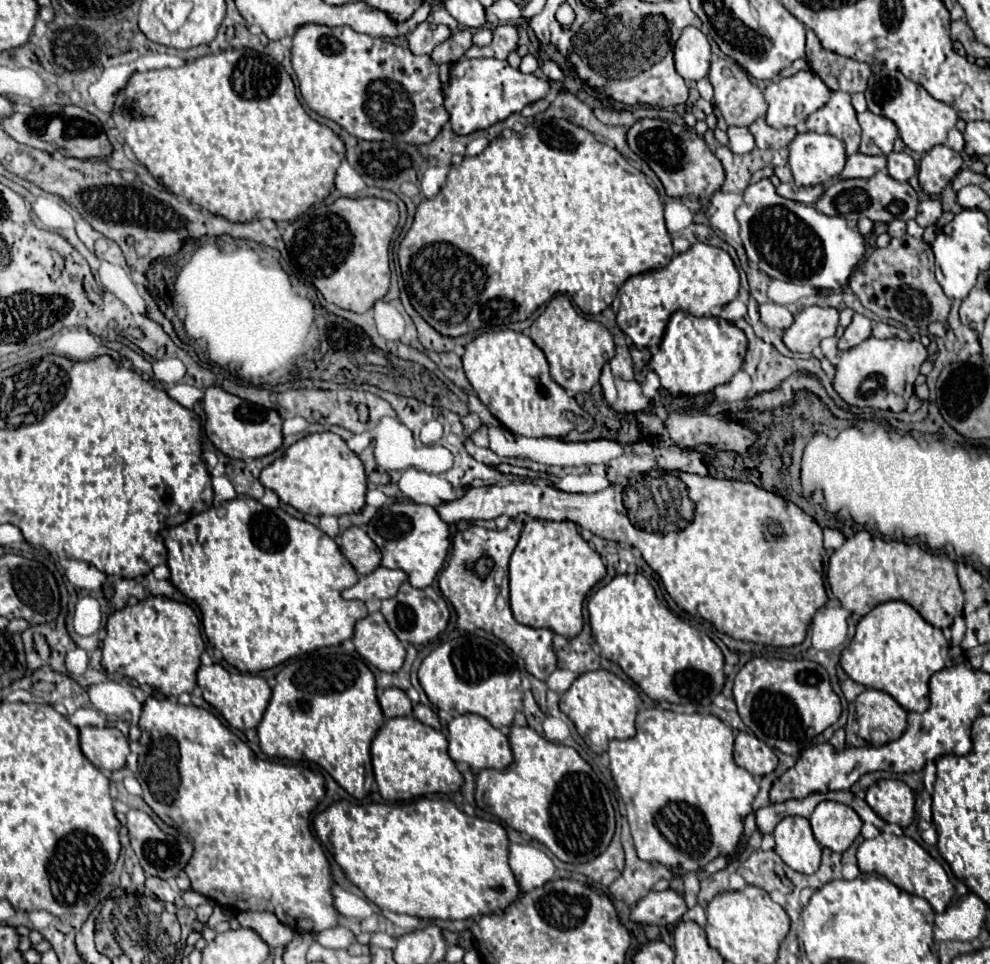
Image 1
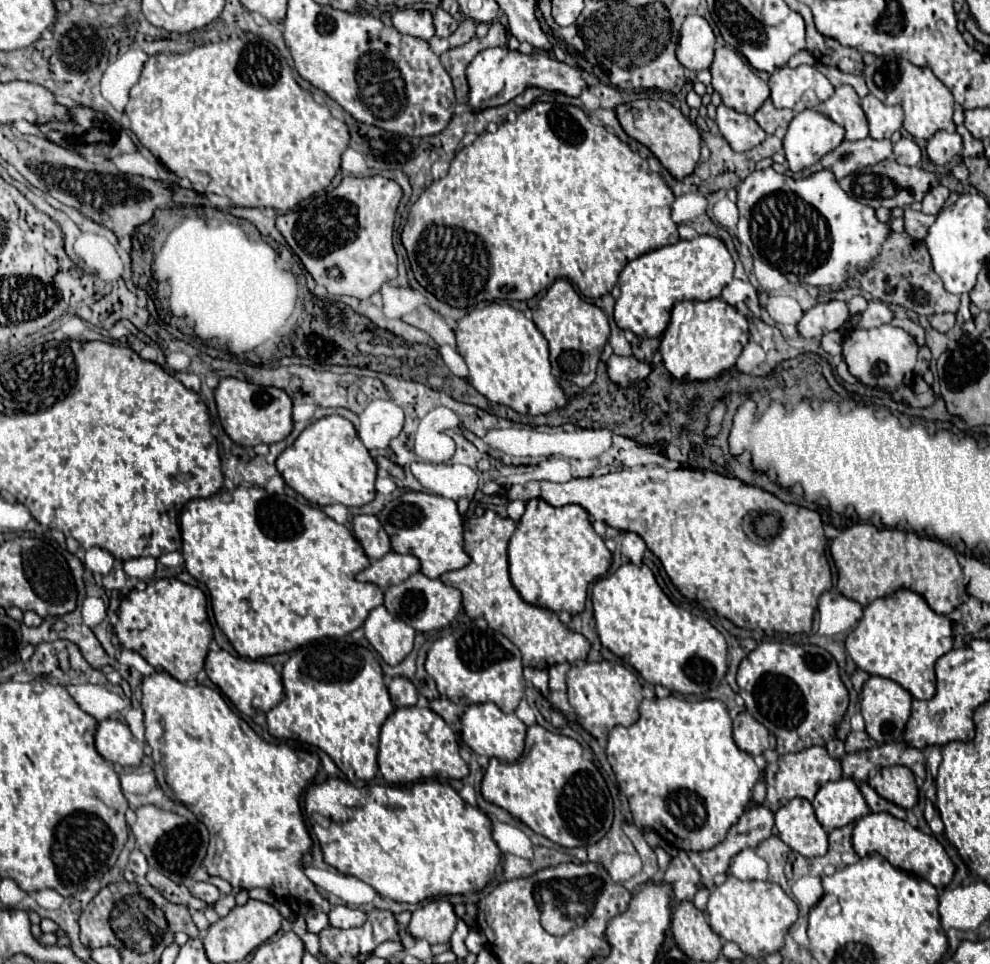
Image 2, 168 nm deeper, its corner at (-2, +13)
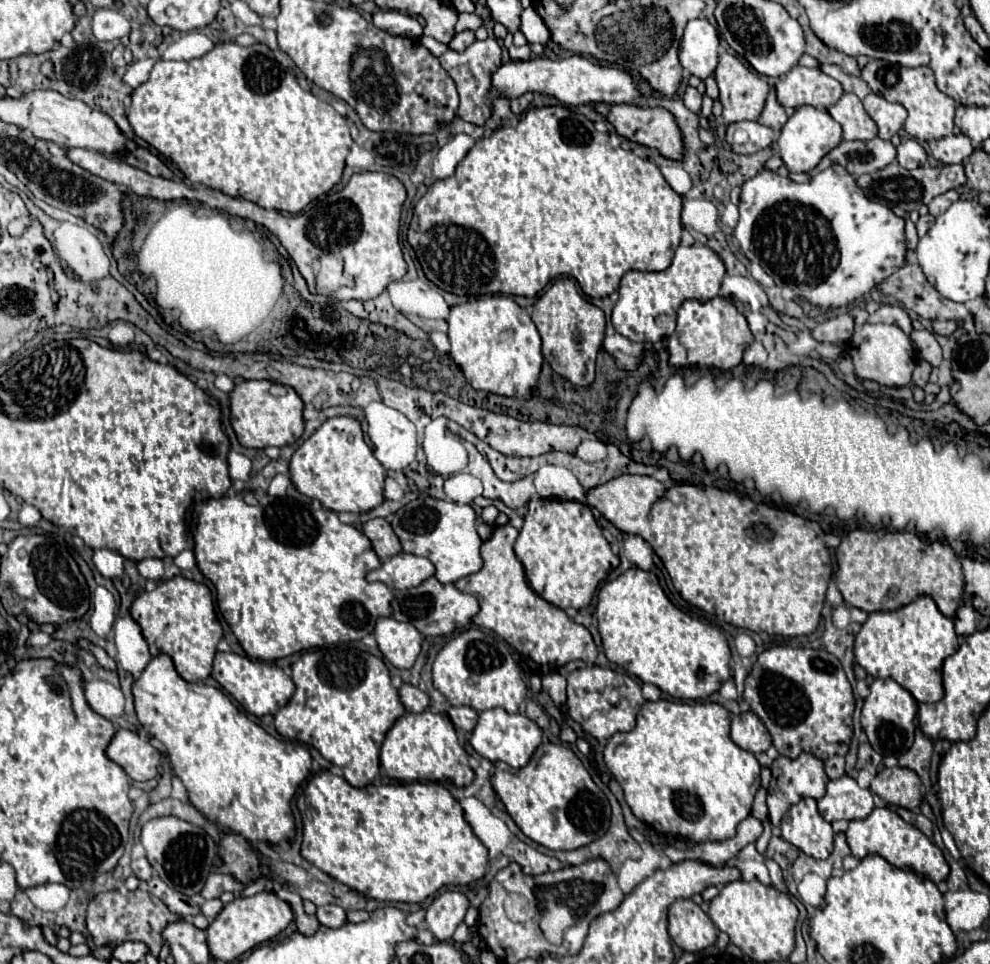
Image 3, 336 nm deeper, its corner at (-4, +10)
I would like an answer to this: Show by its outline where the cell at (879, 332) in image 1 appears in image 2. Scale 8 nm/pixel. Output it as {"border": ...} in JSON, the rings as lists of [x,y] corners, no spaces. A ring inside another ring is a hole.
{"border":[[[894,318],[890,324],[892,324],[892,326],[900,326],[900,328],[904,328],[910,336],[916,338],[918,346],[924,346],[924,342],[926,342],[926,340],[924,340],[924,328],[922,328],[920,324],[916,326],[916,324],[914,324],[912,320],[908,320],[908,318],[902,318],[902,320],[900,320],[900,318]]]}

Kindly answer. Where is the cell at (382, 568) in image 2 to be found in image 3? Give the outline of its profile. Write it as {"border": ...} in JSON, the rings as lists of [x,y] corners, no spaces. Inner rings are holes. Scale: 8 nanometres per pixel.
{"border":[[[398,553],[382,563],[380,569],[368,573],[368,581],[382,581],[390,589],[408,589],[416,587],[428,577],[434,575],[434,565],[426,557],[418,557],[412,553]]]}

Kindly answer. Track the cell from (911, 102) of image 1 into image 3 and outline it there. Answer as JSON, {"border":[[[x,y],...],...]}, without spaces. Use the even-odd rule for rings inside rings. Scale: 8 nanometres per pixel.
{"border":[[[868,61],[868,65],[862,69],[860,75],[874,93],[882,95],[886,101],[896,101],[908,109],[908,119],[904,123],[906,133],[910,133],[918,141],[930,141],[940,139],[952,133],[954,129],[954,111],[956,103],[952,97],[938,91],[934,83],[934,73],[930,67],[914,67],[906,69],[902,65],[892,65],[886,61]]]}

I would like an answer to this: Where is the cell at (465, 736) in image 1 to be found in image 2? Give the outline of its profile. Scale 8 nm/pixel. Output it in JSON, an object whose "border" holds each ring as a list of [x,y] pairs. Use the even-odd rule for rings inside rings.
{"border":[[[484,702],[484,704],[470,704],[462,718],[462,728],[460,728],[460,738],[464,744],[468,744],[476,754],[488,756],[488,758],[500,758],[506,762],[514,762],[522,756],[524,750],[524,734],[526,734],[526,724],[520,722],[514,714],[504,714],[494,702]]]}

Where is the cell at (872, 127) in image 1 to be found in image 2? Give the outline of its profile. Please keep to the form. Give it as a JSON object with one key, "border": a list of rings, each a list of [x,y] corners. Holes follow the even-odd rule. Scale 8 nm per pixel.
{"border":[[[872,94],[862,98],[862,110],[868,118],[870,136],[874,140],[890,138],[892,132],[900,130],[900,126],[902,126],[902,118],[904,118],[902,108],[900,106],[886,106],[878,98],[874,98]]]}

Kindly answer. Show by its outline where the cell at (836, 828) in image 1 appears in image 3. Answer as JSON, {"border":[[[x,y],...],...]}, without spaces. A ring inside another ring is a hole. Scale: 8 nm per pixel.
{"border":[[[850,775],[828,781],[826,795],[818,801],[818,811],[826,821],[864,819],[874,809],[874,797],[868,789],[860,789]]]}

